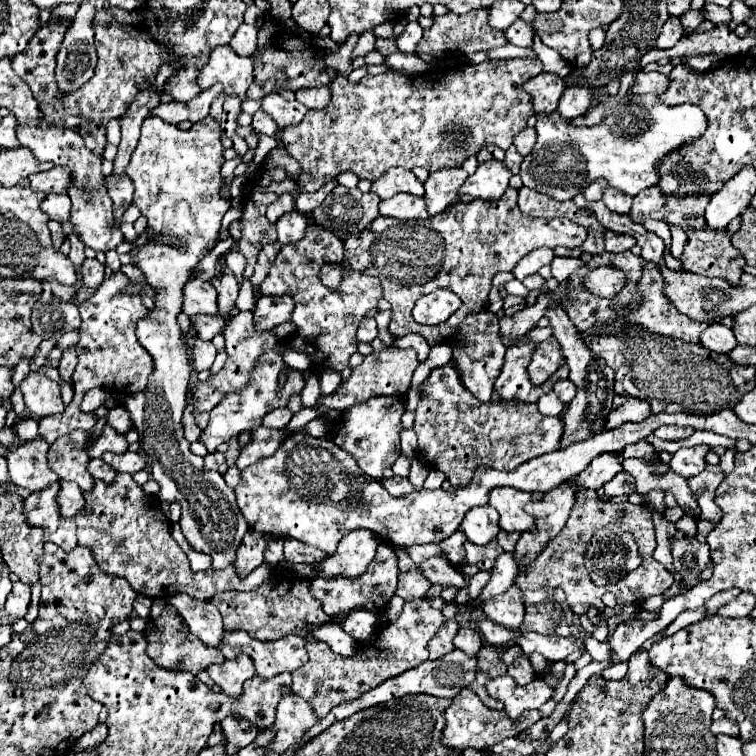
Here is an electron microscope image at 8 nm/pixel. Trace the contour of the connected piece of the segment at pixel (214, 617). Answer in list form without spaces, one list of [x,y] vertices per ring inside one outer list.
[[[176,593],[168,597],[168,603],[178,609],[182,619],[188,623],[192,635],[210,647],[220,647],[224,637],[224,627],[220,613],[210,601],[198,601],[186,593]]]

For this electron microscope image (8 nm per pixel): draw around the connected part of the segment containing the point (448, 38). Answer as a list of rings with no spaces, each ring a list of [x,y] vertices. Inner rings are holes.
[[[472,9],[466,15],[454,15],[452,11],[448,11],[440,17],[434,17],[432,27],[424,31],[422,41],[418,43],[416,53],[428,53],[428,55],[440,59],[440,57],[448,57],[448,55],[464,55],[464,53],[504,47],[508,43],[508,39],[502,31],[488,25],[488,15],[490,15],[490,9]]]

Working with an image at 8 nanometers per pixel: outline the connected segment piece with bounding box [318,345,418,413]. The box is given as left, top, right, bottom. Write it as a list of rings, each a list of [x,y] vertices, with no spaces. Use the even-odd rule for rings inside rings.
[[[396,345],[386,347],[382,351],[374,351],[370,355],[366,355],[366,359],[362,361],[362,365],[352,369],[352,375],[346,383],[342,383],[342,387],[328,397],[322,397],[318,411],[346,411],[348,407],[362,403],[370,397],[378,397],[378,395],[406,395],[406,391],[410,389],[410,381],[412,381],[412,373],[418,367],[418,359],[416,359],[416,351],[414,349],[400,349]]]

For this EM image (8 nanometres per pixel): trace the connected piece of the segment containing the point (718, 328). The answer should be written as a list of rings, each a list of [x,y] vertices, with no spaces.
[[[722,323],[710,325],[710,327],[704,331],[700,343],[702,343],[704,347],[708,347],[710,351],[716,351],[716,353],[728,353],[732,347],[738,345],[732,327],[726,327],[726,325],[722,325]]]

